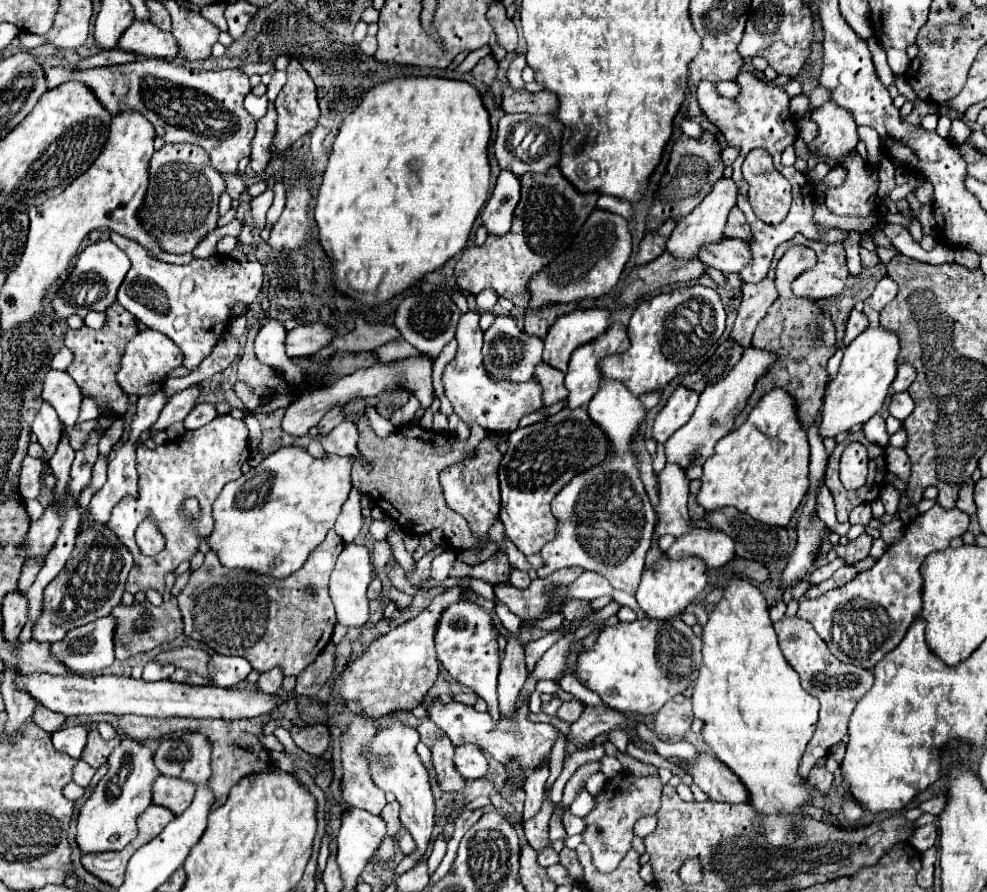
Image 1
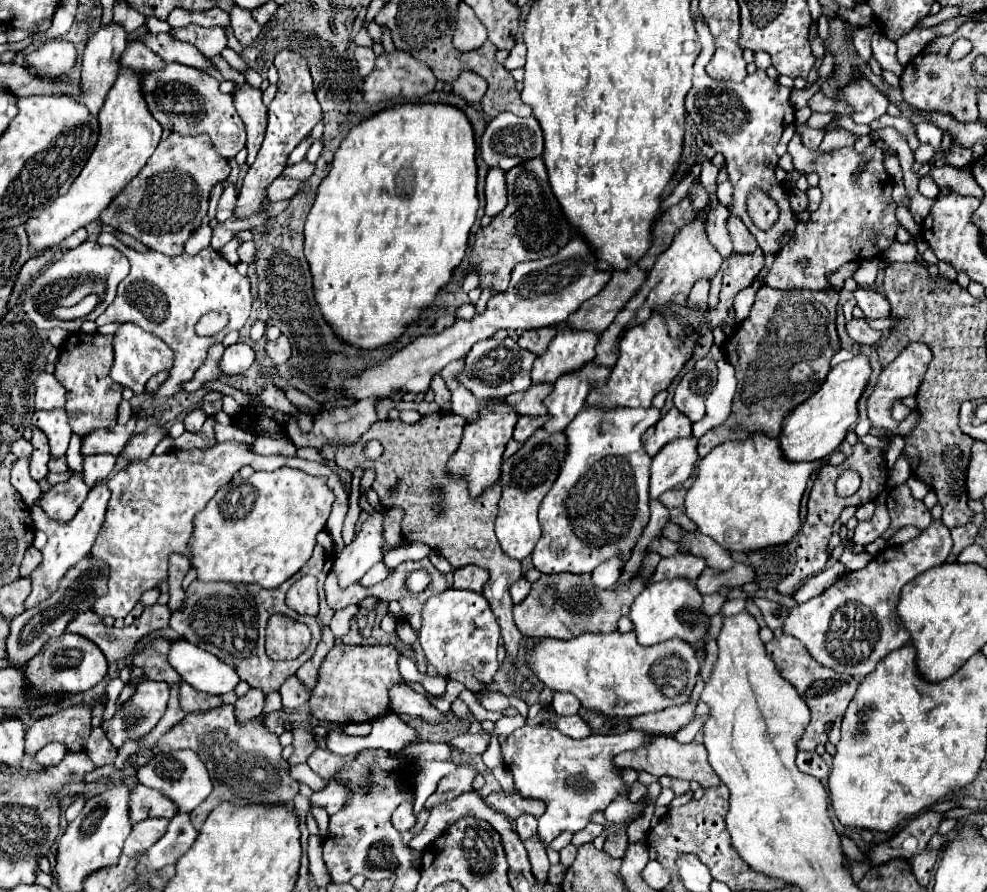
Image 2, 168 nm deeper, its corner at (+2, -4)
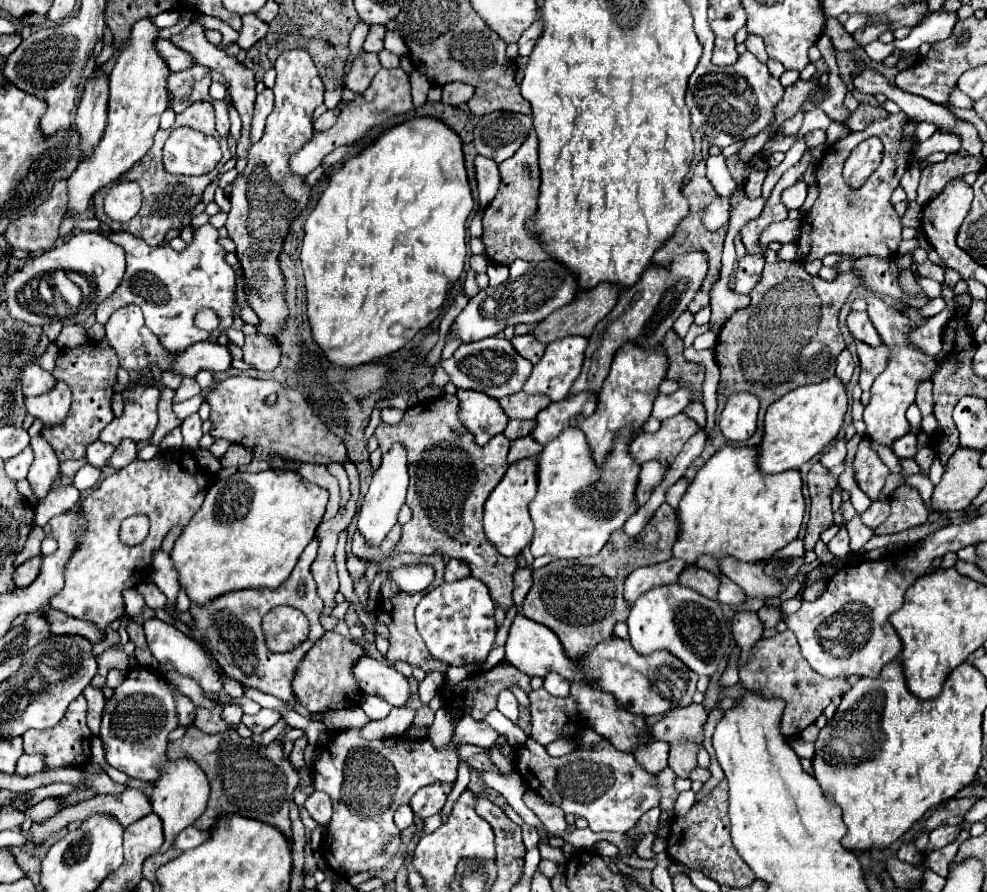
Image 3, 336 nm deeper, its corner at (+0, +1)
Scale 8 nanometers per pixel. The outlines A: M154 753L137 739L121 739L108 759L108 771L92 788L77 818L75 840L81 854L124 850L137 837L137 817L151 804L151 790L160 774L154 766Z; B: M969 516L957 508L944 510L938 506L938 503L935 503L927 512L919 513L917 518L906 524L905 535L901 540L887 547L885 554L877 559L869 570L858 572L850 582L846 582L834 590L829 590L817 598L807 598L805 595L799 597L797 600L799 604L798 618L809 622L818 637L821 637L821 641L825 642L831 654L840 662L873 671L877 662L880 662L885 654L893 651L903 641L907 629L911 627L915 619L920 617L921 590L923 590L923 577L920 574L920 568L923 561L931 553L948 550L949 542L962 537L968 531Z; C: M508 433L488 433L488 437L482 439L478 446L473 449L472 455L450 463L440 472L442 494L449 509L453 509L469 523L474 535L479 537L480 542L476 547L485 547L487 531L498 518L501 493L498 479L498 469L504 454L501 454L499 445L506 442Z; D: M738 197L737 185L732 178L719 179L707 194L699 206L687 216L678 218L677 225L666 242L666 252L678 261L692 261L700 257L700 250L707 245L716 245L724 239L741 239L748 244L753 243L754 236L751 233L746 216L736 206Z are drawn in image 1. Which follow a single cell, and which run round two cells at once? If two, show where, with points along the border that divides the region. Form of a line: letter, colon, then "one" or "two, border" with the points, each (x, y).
A: one
B: one
C: one
D: two, border (735, 205), (729, 211), (726, 219), (723, 231), (725, 237)

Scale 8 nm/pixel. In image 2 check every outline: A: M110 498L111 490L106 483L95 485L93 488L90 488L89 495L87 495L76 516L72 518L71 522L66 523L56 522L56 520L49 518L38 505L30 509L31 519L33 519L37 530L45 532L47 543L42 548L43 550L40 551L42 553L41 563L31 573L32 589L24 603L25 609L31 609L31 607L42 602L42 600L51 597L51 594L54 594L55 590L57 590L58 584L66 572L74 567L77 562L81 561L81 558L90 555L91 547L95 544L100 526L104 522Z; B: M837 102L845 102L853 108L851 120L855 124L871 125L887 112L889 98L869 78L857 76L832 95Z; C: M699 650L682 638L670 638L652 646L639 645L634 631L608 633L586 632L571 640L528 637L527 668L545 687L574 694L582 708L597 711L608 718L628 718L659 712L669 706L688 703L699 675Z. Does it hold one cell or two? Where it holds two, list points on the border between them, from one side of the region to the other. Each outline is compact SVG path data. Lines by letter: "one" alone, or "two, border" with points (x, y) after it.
A: one
B: one
C: one

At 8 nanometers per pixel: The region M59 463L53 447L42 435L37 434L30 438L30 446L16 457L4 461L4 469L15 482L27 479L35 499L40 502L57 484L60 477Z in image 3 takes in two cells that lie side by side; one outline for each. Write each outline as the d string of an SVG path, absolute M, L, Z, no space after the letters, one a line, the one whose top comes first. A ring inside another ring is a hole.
M42 435L30 438L30 447L34 452L34 460L26 477L33 495L38 502L50 492L60 475L59 459L55 456L53 447L43 439Z
M25 447L19 455L4 461L5 472L7 472L10 479L15 480L15 482L20 481L20 479L26 479L33 460L34 452L32 447Z

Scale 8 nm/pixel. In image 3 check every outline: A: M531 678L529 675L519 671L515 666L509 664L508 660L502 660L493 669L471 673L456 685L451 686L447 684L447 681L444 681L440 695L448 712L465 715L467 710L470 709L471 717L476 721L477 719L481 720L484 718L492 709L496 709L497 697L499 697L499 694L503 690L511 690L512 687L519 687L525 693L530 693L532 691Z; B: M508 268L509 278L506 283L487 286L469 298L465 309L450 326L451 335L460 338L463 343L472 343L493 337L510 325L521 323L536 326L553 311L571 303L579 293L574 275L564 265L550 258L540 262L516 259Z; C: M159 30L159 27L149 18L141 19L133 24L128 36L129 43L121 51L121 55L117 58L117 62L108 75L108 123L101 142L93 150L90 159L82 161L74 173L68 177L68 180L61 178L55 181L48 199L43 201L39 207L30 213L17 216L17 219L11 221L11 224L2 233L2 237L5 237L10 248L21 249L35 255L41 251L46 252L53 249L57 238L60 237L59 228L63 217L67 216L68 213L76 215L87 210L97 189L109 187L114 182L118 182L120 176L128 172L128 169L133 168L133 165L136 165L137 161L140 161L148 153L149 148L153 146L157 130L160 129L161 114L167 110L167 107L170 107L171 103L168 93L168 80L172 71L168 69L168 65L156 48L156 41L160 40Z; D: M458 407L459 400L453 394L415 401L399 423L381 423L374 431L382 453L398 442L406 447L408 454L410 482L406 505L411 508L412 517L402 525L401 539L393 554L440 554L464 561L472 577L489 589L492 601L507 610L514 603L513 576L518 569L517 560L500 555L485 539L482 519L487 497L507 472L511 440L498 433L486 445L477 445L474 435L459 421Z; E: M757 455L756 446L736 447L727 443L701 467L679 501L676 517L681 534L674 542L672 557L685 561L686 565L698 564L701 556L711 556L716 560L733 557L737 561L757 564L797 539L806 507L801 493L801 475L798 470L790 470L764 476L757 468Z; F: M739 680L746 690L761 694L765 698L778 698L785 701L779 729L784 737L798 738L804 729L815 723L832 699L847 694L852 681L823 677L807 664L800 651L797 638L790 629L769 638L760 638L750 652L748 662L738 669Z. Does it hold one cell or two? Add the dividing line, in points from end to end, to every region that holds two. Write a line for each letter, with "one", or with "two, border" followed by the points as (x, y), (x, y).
A: one
B: one
C: two, border (68, 180), (67, 197), (67, 213)
D: one
E: one
F: one

